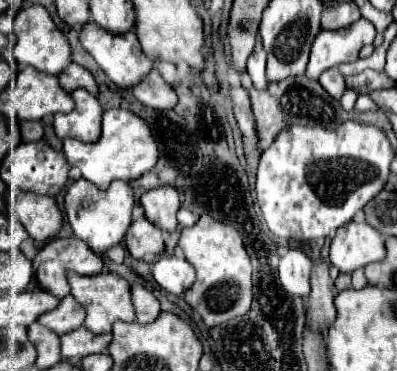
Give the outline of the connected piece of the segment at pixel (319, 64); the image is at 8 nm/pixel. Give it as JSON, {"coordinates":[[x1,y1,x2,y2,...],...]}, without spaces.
{"coordinates":[[364,18,340,30,320,30,310,50,306,76,310,80,318,80,324,70,342,62,358,60,360,48,364,44,372,44,375,36,374,26]]}

